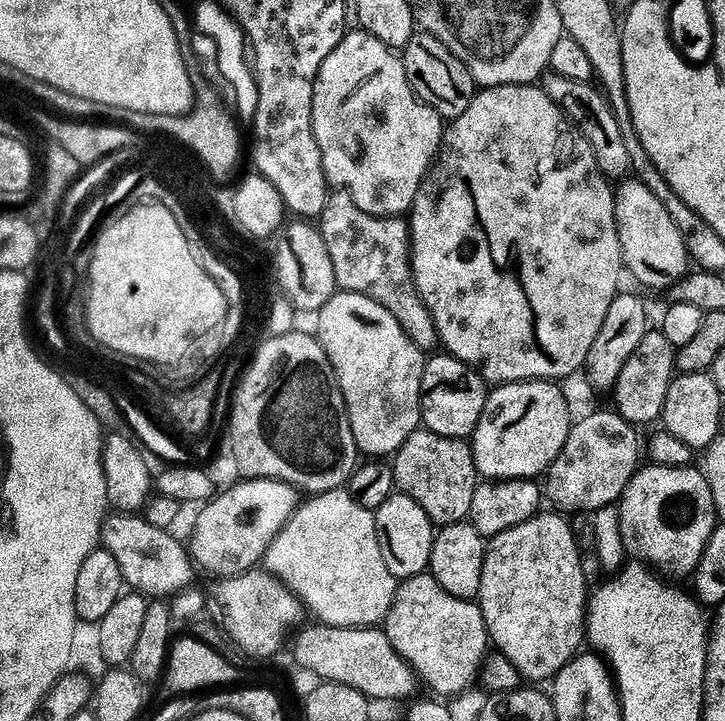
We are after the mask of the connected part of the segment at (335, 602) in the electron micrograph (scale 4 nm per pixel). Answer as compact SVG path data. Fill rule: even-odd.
M322 492L313 495L309 504L307 501L297 508L292 519L268 548L262 564L300 600L307 611L309 608L317 616L315 619L319 623L329 628L370 628L383 625L389 619L388 611L393 611L396 603L398 581L390 574L384 561L380 537L376 535L375 515L349 492Z

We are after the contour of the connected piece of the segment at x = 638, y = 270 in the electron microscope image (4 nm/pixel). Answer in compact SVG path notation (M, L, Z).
M636 178L621 183L615 197L616 225L624 251L624 267L630 276L632 272L633 278L648 288L672 288L681 279L680 284L689 275L688 241L678 230L674 218L670 218L666 206Z

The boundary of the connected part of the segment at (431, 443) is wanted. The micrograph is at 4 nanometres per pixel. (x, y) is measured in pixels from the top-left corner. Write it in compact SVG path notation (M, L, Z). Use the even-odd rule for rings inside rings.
M418 430L401 446L394 457L394 463L396 463L396 484L400 487L397 489L403 495L414 498L414 502L418 502L422 510L426 510L433 525L462 524L469 519L464 510L474 506L477 488L470 486L478 486L478 473L472 446L467 439L451 440L427 430ZM442 488L462 488L462 490L456 492L458 496L450 496Z

